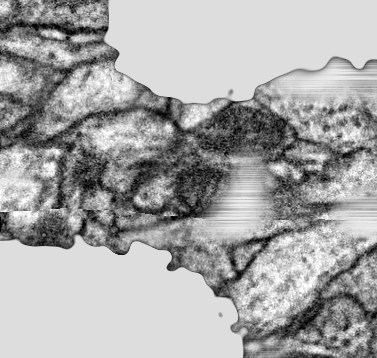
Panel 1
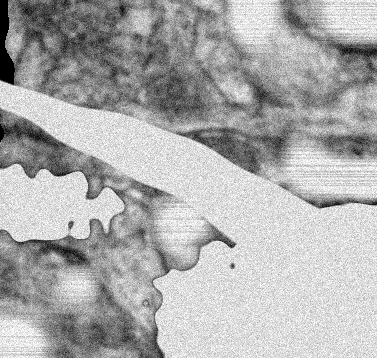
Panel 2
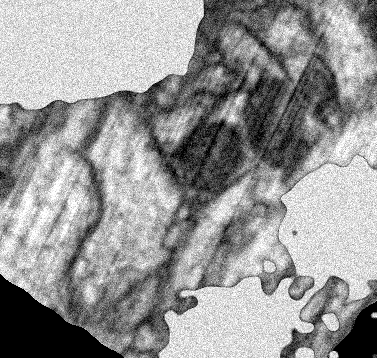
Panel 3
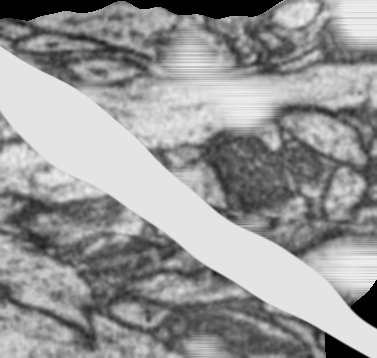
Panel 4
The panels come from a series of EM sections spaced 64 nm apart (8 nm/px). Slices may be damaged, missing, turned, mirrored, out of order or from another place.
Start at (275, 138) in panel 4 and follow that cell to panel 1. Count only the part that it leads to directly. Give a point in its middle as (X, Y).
(120, 182)

